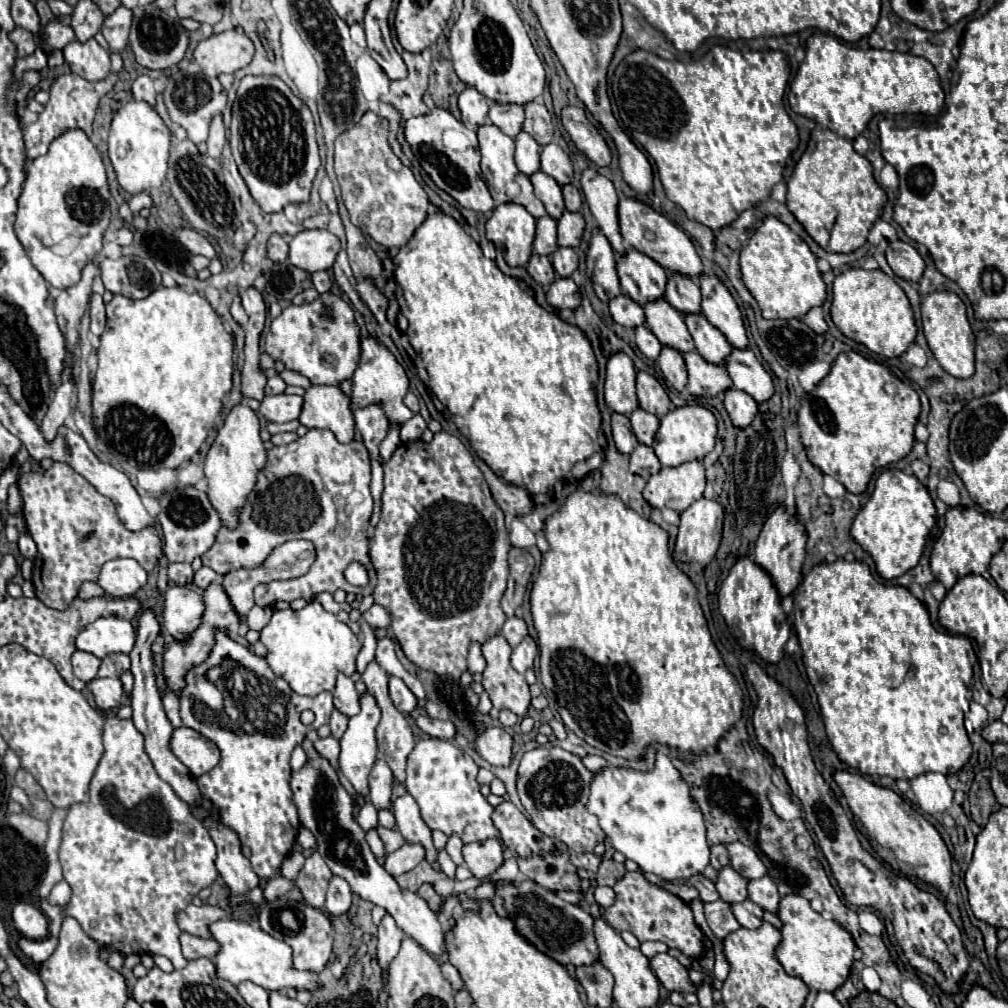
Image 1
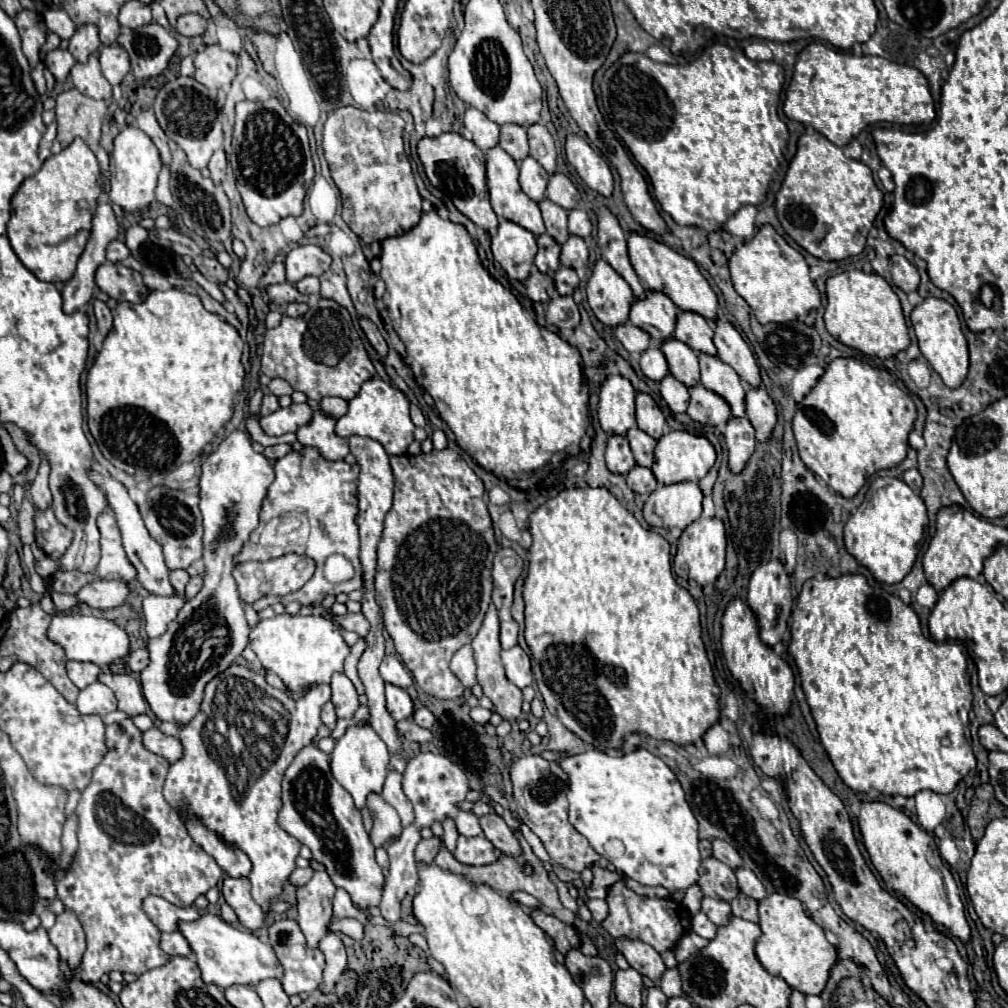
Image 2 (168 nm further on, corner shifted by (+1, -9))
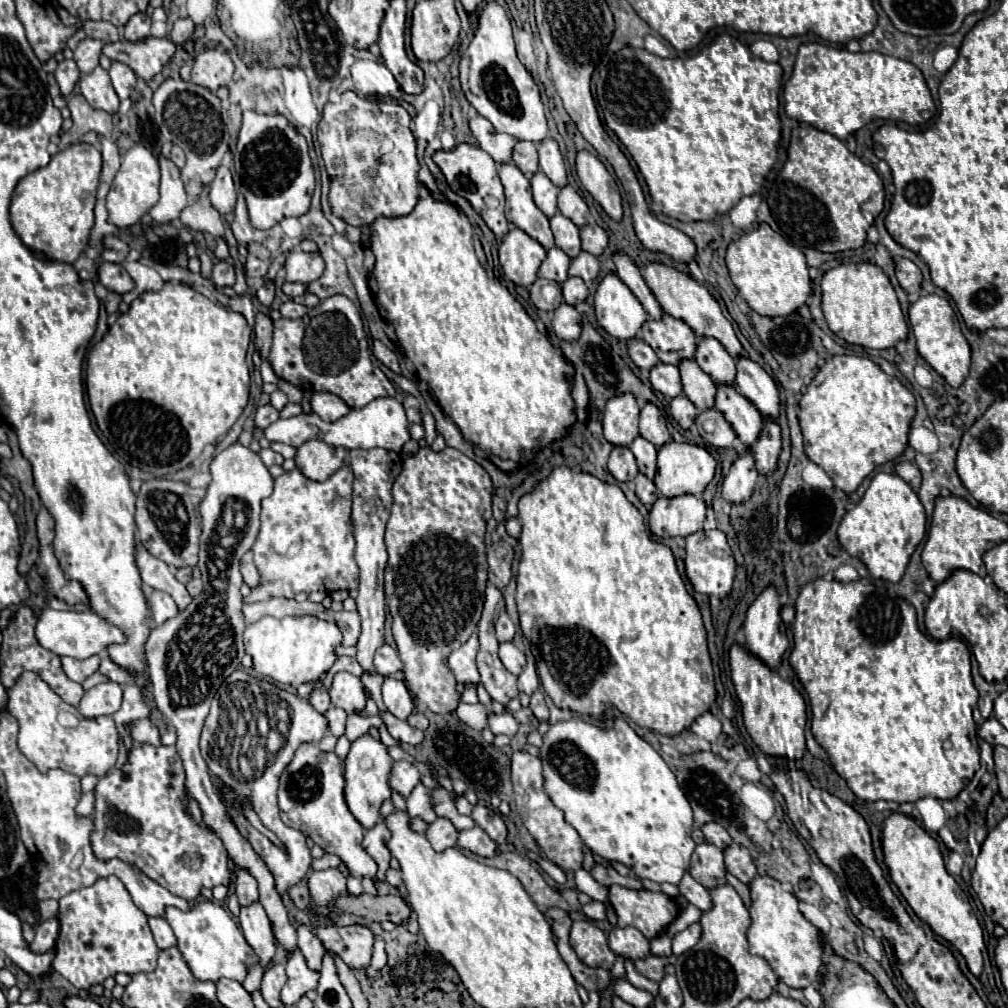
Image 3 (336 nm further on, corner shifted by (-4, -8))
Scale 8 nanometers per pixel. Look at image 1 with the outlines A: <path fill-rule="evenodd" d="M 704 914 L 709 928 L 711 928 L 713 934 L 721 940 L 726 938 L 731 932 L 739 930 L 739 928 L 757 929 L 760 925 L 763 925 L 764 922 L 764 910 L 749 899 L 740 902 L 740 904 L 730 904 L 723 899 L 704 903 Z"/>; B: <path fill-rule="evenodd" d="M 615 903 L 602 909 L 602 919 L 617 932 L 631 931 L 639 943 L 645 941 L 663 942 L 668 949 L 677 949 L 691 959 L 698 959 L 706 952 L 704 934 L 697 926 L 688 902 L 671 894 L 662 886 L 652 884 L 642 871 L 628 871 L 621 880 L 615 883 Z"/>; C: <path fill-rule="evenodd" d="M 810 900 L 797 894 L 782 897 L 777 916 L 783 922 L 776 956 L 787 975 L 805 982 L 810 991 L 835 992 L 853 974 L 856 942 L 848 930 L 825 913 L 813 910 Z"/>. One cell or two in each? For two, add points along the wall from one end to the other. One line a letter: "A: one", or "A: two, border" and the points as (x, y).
A: two, border (730, 904), (734, 918), (742, 927)
B: one
C: one

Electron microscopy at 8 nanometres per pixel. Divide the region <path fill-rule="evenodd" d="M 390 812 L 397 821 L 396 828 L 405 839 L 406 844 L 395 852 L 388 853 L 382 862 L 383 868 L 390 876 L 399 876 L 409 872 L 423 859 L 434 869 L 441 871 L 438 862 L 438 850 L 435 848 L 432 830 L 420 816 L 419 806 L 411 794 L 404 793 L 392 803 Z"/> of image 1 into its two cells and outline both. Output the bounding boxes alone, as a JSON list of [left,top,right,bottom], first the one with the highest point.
[[390,793,441,871],[382,844,426,876]]

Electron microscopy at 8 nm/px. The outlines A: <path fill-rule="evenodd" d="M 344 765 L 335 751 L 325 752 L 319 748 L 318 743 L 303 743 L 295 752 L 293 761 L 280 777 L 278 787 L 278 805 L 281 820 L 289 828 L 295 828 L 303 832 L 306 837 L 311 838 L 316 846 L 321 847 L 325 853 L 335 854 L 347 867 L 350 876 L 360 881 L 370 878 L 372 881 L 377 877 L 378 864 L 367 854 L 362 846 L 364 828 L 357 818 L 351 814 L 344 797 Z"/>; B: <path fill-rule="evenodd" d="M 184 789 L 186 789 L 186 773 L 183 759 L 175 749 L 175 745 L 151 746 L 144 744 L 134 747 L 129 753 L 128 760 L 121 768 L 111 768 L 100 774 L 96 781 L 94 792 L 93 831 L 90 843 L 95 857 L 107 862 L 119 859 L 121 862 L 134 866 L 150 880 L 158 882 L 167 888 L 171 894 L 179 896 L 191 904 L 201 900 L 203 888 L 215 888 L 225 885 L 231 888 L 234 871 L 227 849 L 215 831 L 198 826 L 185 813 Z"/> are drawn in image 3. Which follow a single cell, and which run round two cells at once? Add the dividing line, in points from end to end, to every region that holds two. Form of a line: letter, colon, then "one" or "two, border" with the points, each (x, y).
A: one
B: one

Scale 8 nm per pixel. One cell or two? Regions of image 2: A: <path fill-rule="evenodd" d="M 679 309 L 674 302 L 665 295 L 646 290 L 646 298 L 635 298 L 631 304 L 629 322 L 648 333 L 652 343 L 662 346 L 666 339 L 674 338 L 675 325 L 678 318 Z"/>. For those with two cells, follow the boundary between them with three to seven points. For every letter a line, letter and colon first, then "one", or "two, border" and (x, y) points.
A: one

